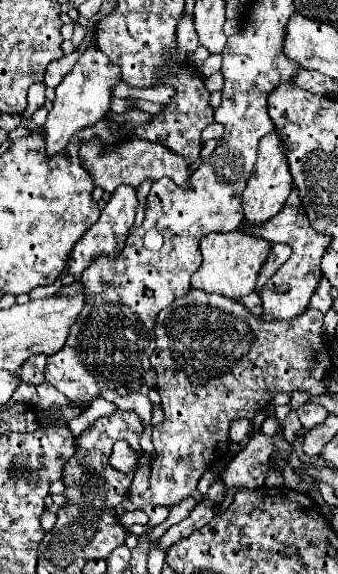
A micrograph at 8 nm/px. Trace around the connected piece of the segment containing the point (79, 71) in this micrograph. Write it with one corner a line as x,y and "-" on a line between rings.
89,46
85,54
77,60
73,70
55,88
57,96
53,100
53,108
49,110
45,124
39,130
29,132
29,134
41,134
49,158
59,154
75,132
79,132
81,128
93,126
97,120
105,116
105,112
109,110
109,100
111,100
111,86
115,86
117,80
121,80
119,68
113,66
107,60
107,56
99,52
95,46

